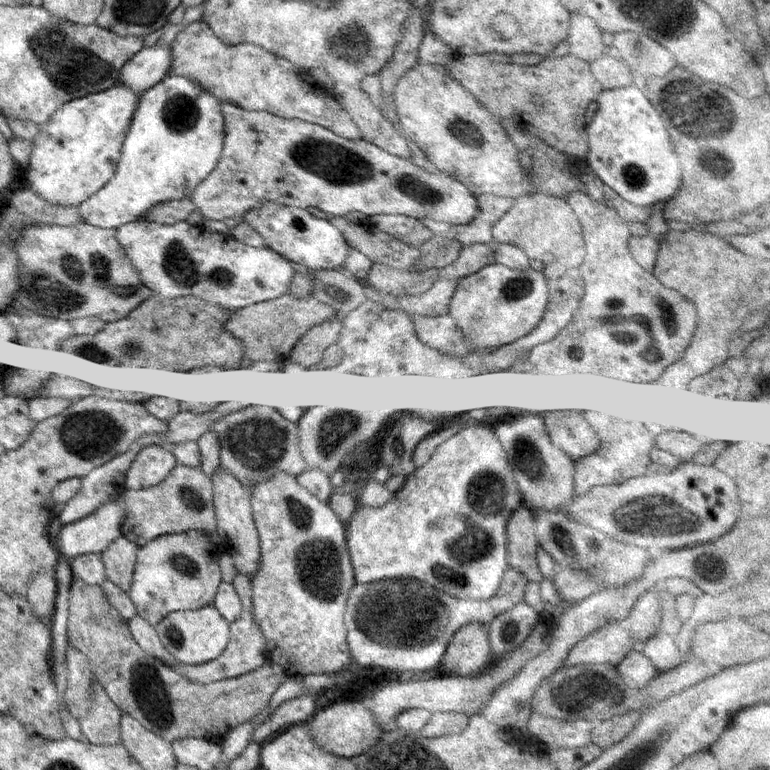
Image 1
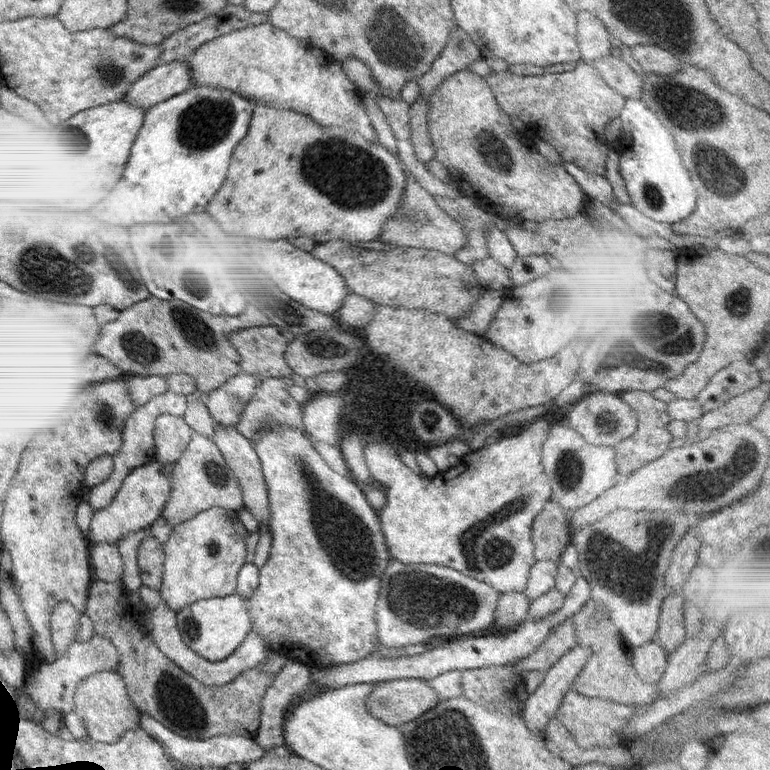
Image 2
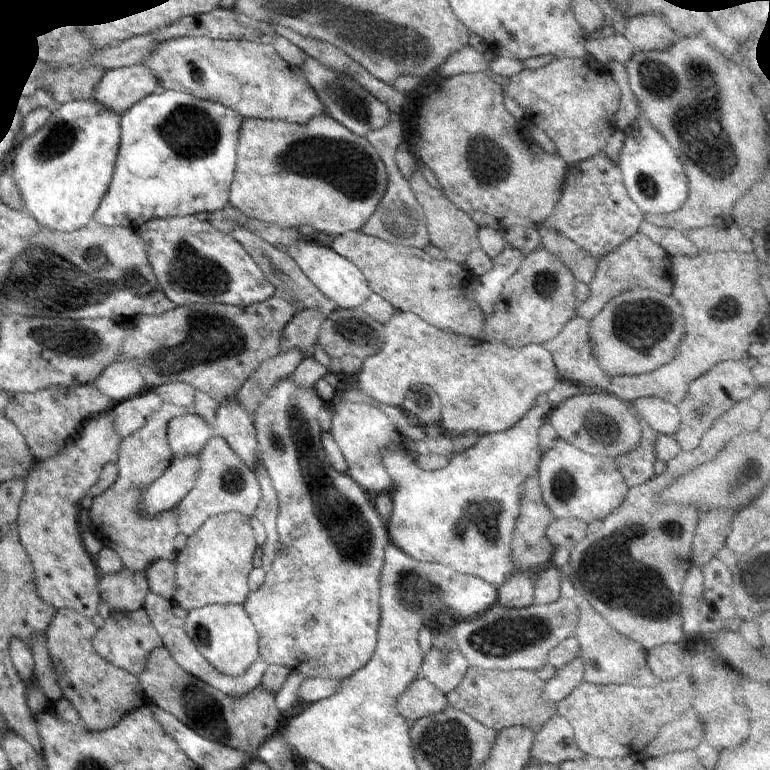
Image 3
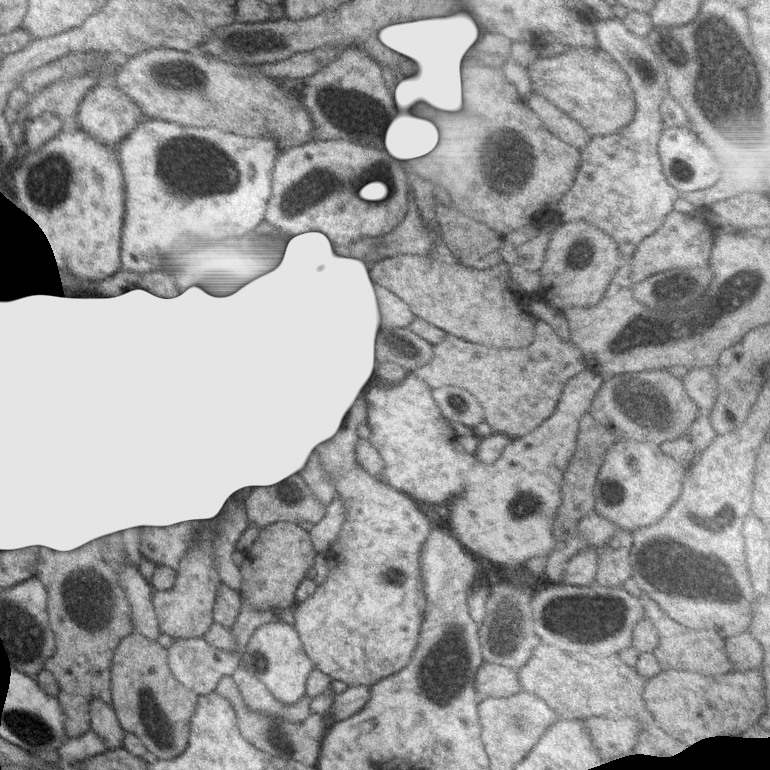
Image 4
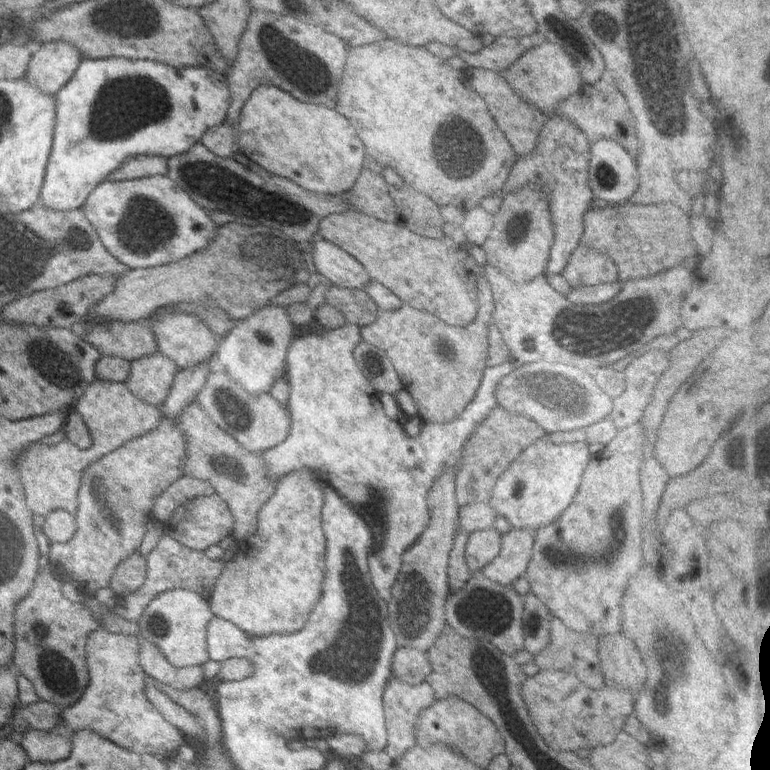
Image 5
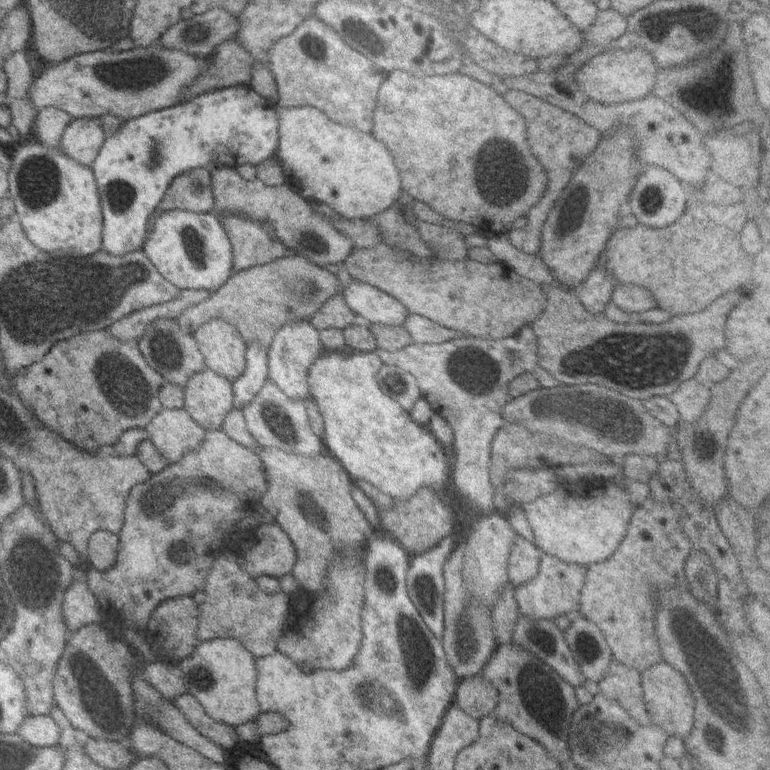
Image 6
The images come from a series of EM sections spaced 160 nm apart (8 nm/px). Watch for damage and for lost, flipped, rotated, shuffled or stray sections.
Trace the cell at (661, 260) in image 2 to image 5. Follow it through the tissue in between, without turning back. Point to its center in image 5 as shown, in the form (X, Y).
(586, 269)

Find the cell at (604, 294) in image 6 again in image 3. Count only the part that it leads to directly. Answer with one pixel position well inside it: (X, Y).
(595, 212)

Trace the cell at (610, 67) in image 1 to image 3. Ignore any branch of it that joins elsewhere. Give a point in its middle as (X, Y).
(617, 47)

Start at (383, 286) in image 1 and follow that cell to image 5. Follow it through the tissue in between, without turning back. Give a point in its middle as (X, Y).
(442, 368)

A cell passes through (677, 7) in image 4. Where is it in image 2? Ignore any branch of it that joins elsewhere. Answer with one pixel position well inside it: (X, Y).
(653, 60)

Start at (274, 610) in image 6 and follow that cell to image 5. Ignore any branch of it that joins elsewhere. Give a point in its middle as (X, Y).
(171, 567)

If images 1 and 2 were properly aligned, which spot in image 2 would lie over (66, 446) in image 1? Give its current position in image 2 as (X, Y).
(86, 425)

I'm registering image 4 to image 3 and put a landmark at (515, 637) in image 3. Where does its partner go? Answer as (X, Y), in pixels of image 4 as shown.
(578, 621)

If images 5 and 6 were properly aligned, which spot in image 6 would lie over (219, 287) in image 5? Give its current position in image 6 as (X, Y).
(252, 320)

